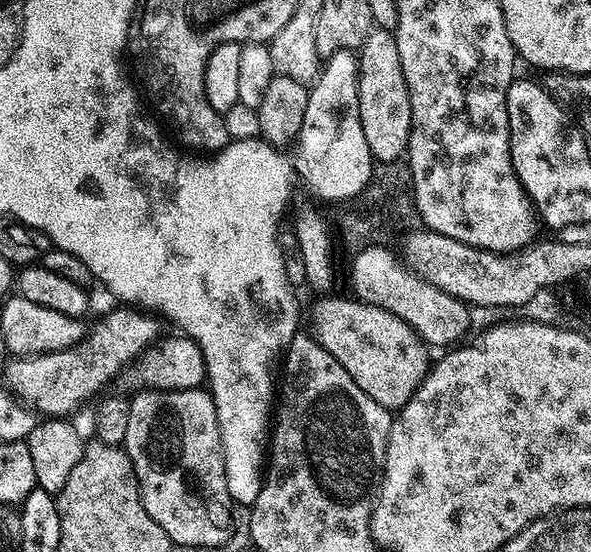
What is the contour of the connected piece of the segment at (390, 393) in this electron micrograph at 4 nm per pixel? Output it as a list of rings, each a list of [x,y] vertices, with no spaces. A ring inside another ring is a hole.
[[[334,296],[315,297],[318,299],[310,310],[309,333],[344,364],[344,372],[348,372],[376,404],[391,412],[401,410],[426,379],[426,372],[432,365],[431,351],[425,341],[406,322],[387,310],[369,306],[353,296],[330,297]]]

